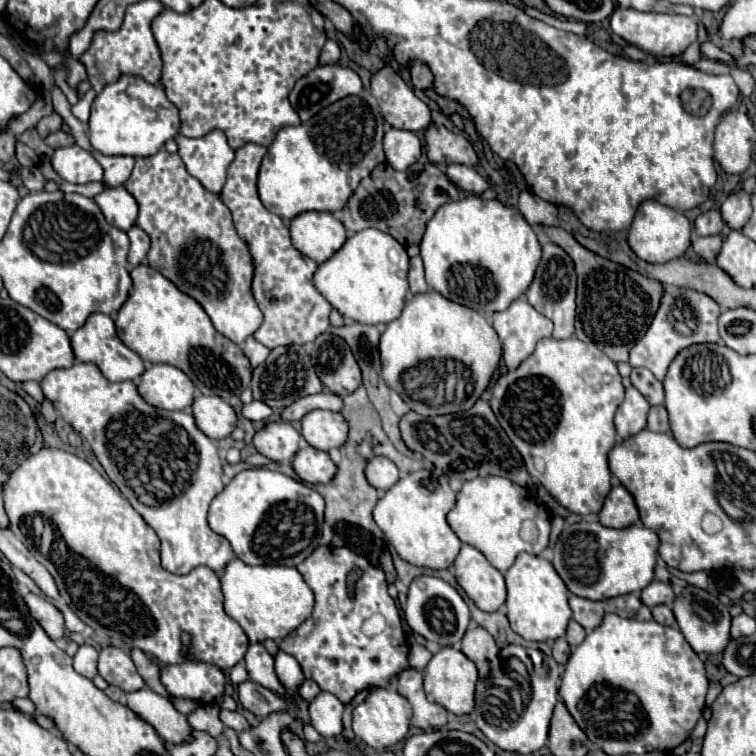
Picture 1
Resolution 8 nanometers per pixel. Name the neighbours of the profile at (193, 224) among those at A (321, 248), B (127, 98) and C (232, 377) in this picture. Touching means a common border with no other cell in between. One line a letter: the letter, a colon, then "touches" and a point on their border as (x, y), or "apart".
A: apart
B: touches (150, 154)
C: touches (194, 300)

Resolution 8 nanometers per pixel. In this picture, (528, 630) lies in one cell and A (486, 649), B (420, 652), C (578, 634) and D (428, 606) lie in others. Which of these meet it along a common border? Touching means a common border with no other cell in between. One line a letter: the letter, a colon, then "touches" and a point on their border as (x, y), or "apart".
A: apart
B: apart
C: touches (566, 627)
D: apart

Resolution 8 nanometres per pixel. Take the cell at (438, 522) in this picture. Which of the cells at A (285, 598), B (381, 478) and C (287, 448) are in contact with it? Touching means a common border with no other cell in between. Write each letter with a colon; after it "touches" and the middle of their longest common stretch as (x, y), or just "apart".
A: apart
B: touches (393, 484)
C: apart

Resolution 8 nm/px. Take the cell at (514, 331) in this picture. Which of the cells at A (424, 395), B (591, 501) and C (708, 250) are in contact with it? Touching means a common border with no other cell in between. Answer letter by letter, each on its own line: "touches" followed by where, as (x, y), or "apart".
A: touches (496, 332)
B: touches (527, 356)
C: apart

